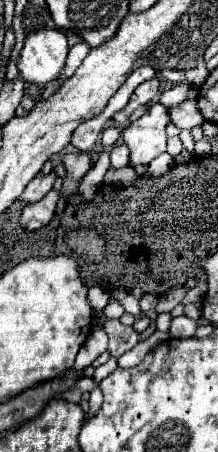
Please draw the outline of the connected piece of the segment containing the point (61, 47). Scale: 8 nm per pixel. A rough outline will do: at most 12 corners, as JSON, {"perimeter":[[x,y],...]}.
{"perimeter":[[34,31],[18,69],[28,83],[60,79],[68,55],[66,35]]}

